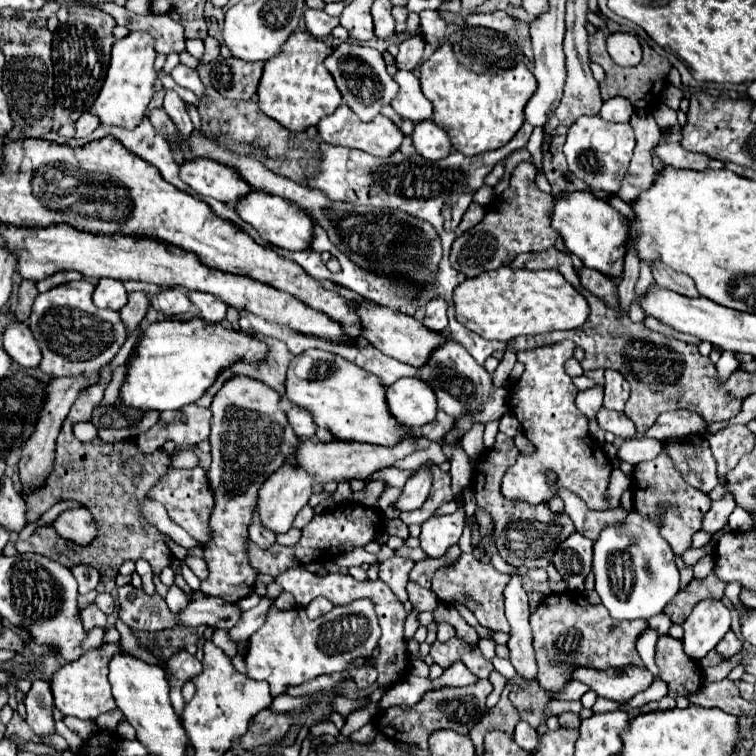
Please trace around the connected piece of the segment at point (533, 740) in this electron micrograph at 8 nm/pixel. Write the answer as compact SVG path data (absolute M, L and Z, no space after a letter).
M519 722L517 728L515 728L515 742L517 742L523 750L531 752L531 750L535 750L535 746L537 746L537 742L539 742L539 734L537 734L537 730L531 728L527 722Z

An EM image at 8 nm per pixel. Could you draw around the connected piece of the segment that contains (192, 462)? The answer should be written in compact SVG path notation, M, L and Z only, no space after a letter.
M179 451L173 456L171 467L175 468L194 468L199 464L199 458L192 451Z

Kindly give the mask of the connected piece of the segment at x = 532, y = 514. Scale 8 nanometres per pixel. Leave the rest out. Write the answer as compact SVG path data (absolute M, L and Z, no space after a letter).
M497 434L497 442L489 452L483 452L477 458L475 470L473 470L473 490L475 490L475 502L479 508L487 510L493 518L493 536L497 550L501 558L513 566L515 570L525 568L547 568L551 564L551 554L557 550L559 542L563 542L569 534L575 532L575 526L567 514L553 514L547 504L543 506L523 506L521 502L507 502L501 494L501 478L506 470L517 459L517 446L513 444L513 438L505 434Z

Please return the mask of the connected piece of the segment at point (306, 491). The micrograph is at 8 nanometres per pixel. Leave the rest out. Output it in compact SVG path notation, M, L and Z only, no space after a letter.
M291 458L259 488L257 512L261 524L275 532L287 532L297 512L309 502L313 494L313 482L303 470L291 470Z

